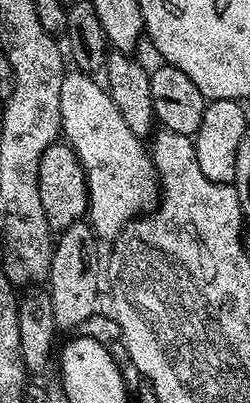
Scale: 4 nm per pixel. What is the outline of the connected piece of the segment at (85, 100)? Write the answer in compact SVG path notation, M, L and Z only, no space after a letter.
M65 71L60 90L60 130L63 139L71 144L80 159L80 165L84 167L84 177L88 183L87 223L92 225L97 241L111 242L131 220L159 201L161 191L156 167L152 164L145 141L135 136L126 122L122 122L122 114L118 114L118 106L114 106L107 87L96 79L95 75L87 72Z

